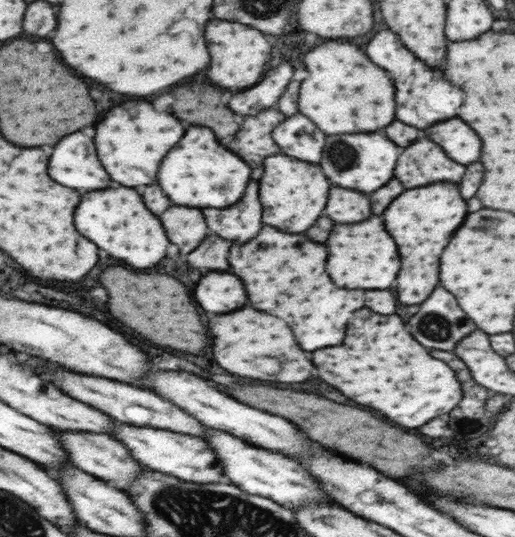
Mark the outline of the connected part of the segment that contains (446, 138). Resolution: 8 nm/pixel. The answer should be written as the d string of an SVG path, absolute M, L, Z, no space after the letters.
M458 118L428 128L426 136L432 136L432 140L436 140L436 144L440 144L440 148L444 148L444 152L458 164L472 164L480 156L478 136Z

